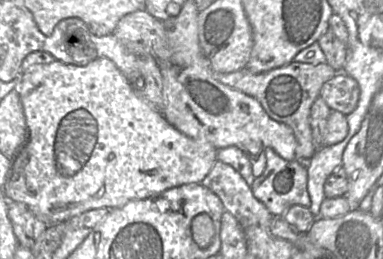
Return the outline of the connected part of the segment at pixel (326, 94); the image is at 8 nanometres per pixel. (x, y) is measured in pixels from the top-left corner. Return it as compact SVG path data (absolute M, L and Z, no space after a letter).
M337 72L333 78L323 84L319 96L331 110L349 115L358 104L360 88L354 78L344 72Z

